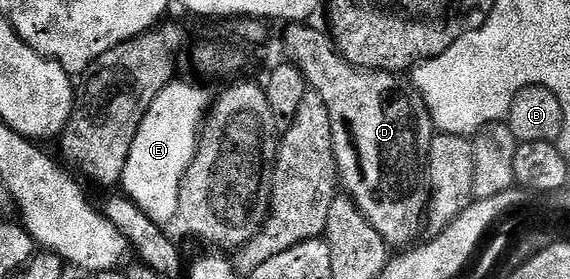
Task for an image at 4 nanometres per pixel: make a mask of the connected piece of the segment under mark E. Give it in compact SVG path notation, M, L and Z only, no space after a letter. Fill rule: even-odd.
M175 79L160 91L160 95L156 95L156 99L152 99L152 107L148 107L148 115L144 115L140 131L136 131L120 189L160 226L169 226L169 221L179 216L182 180L192 167L211 104L212 95L210 97L204 86Z

